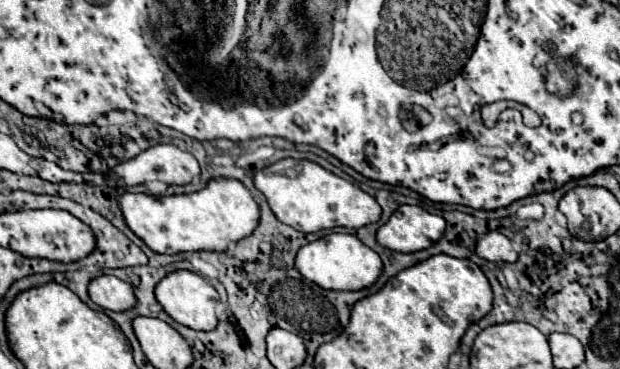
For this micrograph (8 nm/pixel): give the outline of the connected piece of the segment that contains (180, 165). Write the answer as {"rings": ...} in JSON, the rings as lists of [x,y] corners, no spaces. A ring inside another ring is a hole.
{"rings":[[[159,143],[159,145],[153,145],[145,151],[141,151],[137,157],[133,157],[129,161],[121,161],[119,165],[115,165],[113,167],[113,187],[125,187],[125,185],[131,187],[131,185],[149,183],[155,179],[163,181],[167,185],[175,185],[175,183],[185,185],[197,175],[199,175],[199,163],[189,151],[183,151],[171,143]]]}

